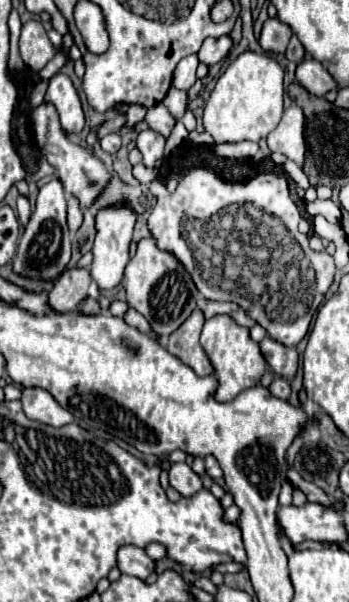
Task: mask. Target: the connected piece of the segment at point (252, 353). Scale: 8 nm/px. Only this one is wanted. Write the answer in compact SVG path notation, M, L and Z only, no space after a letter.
M217 315L217 317L205 321L203 333L201 333L201 347L205 349L205 353L213 365L215 377L219 379L219 387L215 391L215 399L219 403L229 403L245 389L259 385L263 373L267 371L267 363L259 351L259 345L255 341L251 341L249 329L235 325L233 319L227 315Z

